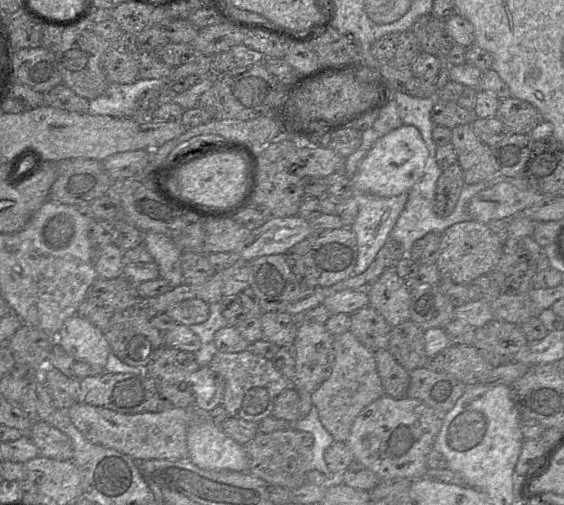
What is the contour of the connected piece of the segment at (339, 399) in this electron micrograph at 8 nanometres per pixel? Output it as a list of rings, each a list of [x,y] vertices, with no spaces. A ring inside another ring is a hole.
[[[352,332],[334,336],[334,365],[328,379],[311,393],[319,420],[335,442],[346,443],[358,414],[384,395],[375,362],[375,351],[365,347]]]

